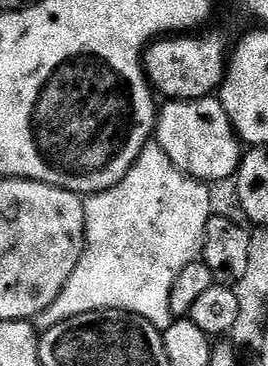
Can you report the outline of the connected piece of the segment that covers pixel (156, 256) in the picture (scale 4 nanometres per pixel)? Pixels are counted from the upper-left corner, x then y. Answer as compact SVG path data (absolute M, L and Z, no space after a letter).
M159 146L143 147L136 153L133 168L114 187L106 186L98 195L84 200L85 287L97 291L93 295L94 308L141 315L163 333L175 318L171 313L171 285L175 285L175 277L179 277L187 265L198 262L201 254L207 221L213 215L210 188L180 171Z

